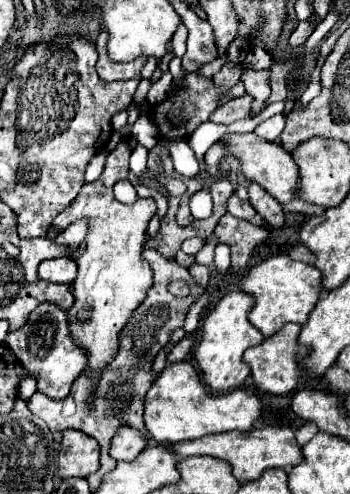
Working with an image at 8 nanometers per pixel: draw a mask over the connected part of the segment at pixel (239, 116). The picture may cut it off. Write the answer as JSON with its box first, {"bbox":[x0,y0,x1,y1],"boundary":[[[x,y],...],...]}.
{"bbox":[211,94,253,124],"boundary":[[[243,94],[241,98],[235,98],[231,102],[227,102],[225,106],[217,108],[211,116],[211,122],[215,124],[231,124],[235,120],[243,120],[251,114],[251,104],[253,104],[253,96],[251,94]]]}

